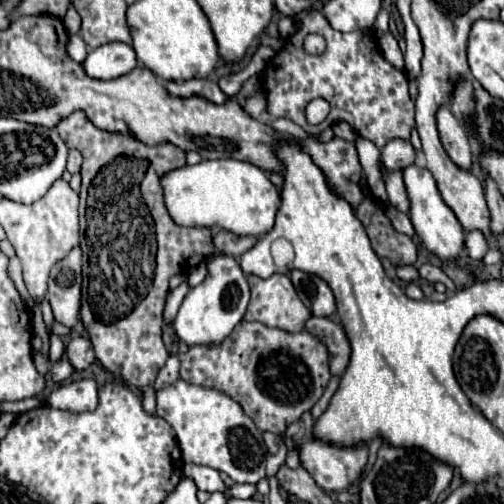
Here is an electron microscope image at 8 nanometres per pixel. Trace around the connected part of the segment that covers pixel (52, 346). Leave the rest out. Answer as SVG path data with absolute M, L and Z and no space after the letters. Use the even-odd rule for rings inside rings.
M51 334L49 338L49 358L53 364L59 362L64 354L65 348L61 338Z

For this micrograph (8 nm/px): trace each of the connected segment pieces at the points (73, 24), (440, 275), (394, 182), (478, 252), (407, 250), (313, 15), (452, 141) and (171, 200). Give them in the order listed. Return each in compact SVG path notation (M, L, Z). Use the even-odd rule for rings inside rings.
M69 7L69 11L67 11L67 15L65 15L65 19L63 19L63 25L67 27L67 31L73 35L73 33L79 33L79 29L81 29L81 17L79 17L79 13L75 11L75 7Z
M425 263L421 269L419 269L419 275L423 277L423 279L427 279L429 283L437 283L437 281L441 281L446 288L447 291L455 291L456 287L452 280L439 269L439 267L435 267L435 265L431 265L431 263Z
M387 171L385 185L387 185L387 195L389 195L391 205L397 207L401 213L409 213L409 197L405 191L403 173L401 171Z
M469 231L465 233L465 247L471 259L481 259L487 253L487 241L481 231Z
M367 197L357 207L357 219L363 223L365 233L373 245L373 251L379 257L387 257L391 265L413 265L417 259L417 249L411 241L411 237L397 233L389 221L389 217L383 213L383 207L377 205L375 199Z
M309 11L299 21L293 37L289 37L283 49L277 51L267 63L263 77L267 91L267 113L271 117L291 119L309 135L319 135L337 121L347 121L361 137L371 139L381 149L389 139L409 139L409 131L415 125L415 103L407 91L407 77L383 59L373 31L335 31L319 11ZM309 33L319 33L325 37L325 53L309 55L303 49L303 39ZM317 97L331 103L331 113L323 123L309 125L305 119L305 107Z
M441 105L437 109L435 119L437 119L441 143L447 155L451 157L451 161L461 169L469 169L473 163L473 149L471 149L471 141L465 125L449 111L447 105Z
M217 159L217 161L201 161L197 165L183 165L181 169L173 169L161 177L165 207L173 221L181 227L219 227L237 235L253 235L261 237L273 229L277 209L281 205L281 195L277 187L269 181L267 173L255 165L235 159Z

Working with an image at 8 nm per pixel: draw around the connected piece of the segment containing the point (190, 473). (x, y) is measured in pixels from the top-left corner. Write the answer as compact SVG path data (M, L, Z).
M185 465L185 475L189 479L195 481L197 489L201 491L209 491L209 493L215 493L215 491L223 491L225 489L225 483L219 475L217 469L211 469L211 467L205 467L205 465Z

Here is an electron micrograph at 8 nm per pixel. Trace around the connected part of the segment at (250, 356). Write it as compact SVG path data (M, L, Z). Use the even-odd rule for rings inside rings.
M237 323L237 329L221 345L193 345L179 353L181 379L219 389L235 399L255 421L259 431L283 435L285 429L309 411L323 395L331 373L327 349L307 331L285 333L263 323Z

